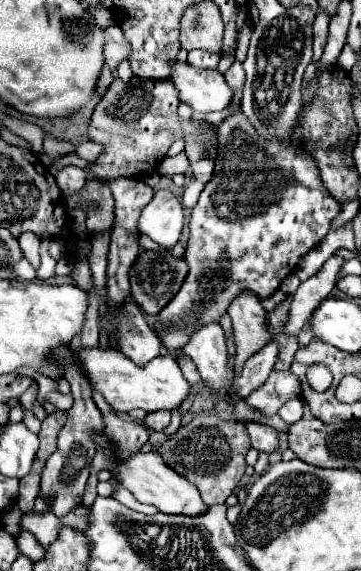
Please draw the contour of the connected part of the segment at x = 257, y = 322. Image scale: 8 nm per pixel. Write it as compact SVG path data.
M245 291L245 295L237 295L237 299L229 303L227 313L231 315L233 321L237 343L235 373L239 373L243 363L251 355L255 355L271 339L271 335L265 329L265 309L251 291Z

